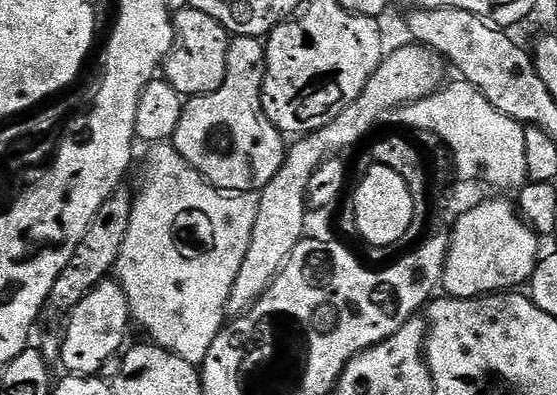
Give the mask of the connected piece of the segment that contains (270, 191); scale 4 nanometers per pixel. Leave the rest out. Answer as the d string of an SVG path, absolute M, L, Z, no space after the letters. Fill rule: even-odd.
M410 44L386 55L375 74L365 84L361 96L337 120L325 124L317 132L299 136L290 143L281 168L273 180L258 195L259 207L257 220L253 220L253 236L249 236L249 252L245 252L245 260L241 260L241 272L237 272L237 280L233 284L233 292L229 292L227 313L231 316L244 314L256 300L273 284L273 280L283 270L289 260L293 248L305 237L303 229L307 226L307 189L313 172L329 156L338 155L339 150L347 150L355 146L375 126L375 121L383 113L394 112L408 102L416 102L428 98L440 89L443 78L443 66L438 54L426 46ZM440 81L440 82L439 82Z

